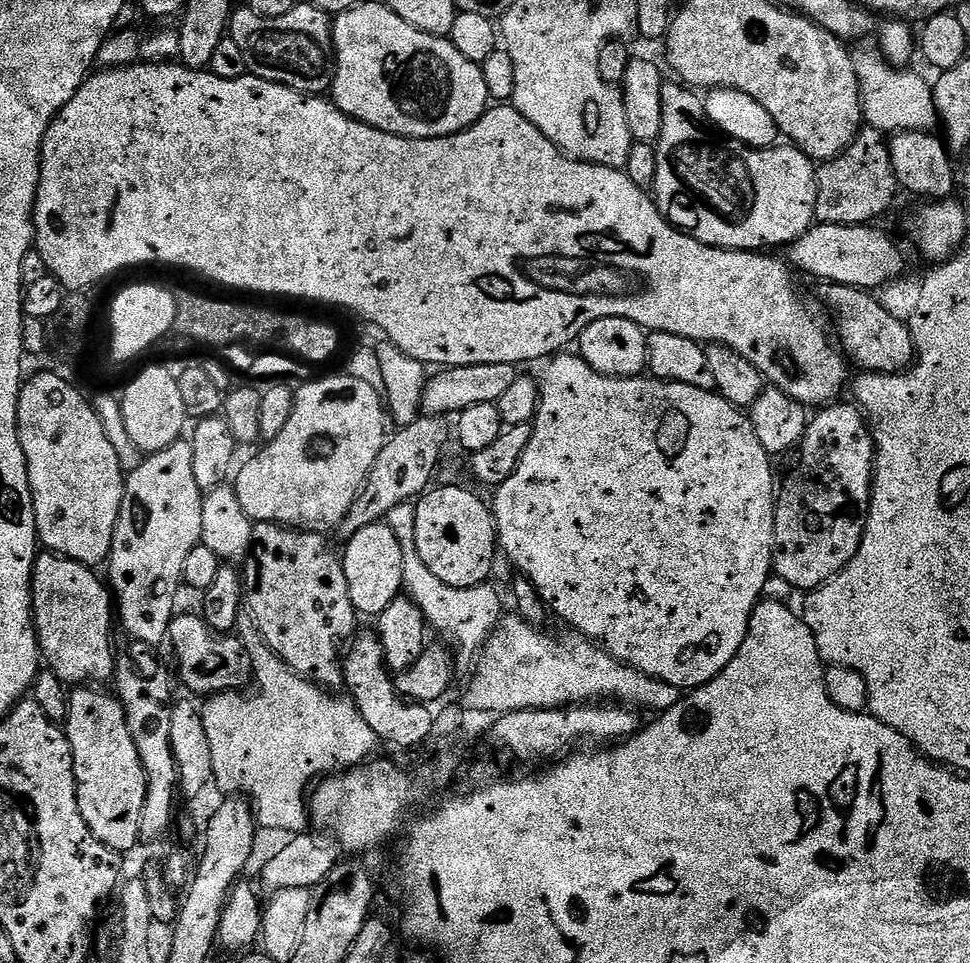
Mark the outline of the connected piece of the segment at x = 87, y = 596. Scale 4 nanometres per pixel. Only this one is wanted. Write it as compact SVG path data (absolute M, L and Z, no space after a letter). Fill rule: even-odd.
M47 550L36 557L32 571L32 615L36 621L36 635L40 637L43 663L65 686L104 686L116 675L117 657L112 656L112 640L108 635L114 626L114 599L109 585L95 576L87 564L79 564Z

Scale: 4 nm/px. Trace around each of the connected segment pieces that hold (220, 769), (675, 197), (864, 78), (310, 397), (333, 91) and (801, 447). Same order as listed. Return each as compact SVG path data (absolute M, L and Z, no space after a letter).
M246 610L238 614L234 632L252 663L252 678L247 690L218 692L215 696L207 697L200 708L210 744L210 758L213 759L212 779L225 794L239 794L250 801L261 829L269 828L272 832L287 834L307 833L310 804L306 793L313 787L314 781L365 763L378 747L376 735L351 698L333 694L286 666L286 662L282 662L282 658L270 650L262 634L258 634L258 626L254 626L254 618L250 618Z
M675 82L665 83L662 90L662 130L660 136L654 141L657 154L657 172L654 174L654 180L651 191L654 193L656 208L668 220L674 228L680 229L685 236L693 236L698 242L702 242L711 248L733 248L735 252L754 252L757 250L776 250L781 246L793 244L807 228L811 228L816 220L816 168L814 161L804 153L804 151L795 146L773 146L770 148L752 148L750 145L729 138L716 136L704 136L709 128L708 116L704 112L704 101L691 87L683 83Z
M875 47L872 48L851 49L854 74L858 74L864 124L885 134L932 132L938 124L936 103L932 97L933 85L929 81L927 84L918 73L908 72L912 70L907 67L889 64Z
M347 374L328 376L325 380L312 380L295 389L296 405L286 427L253 460L240 468L234 487L242 510L254 522L283 524L301 532L319 532L339 529L357 494L362 490L386 439L386 404L373 387Z
M362 2L353 8L347 8L345 12L339 13L332 20L332 46L334 49L334 75L332 77L332 87L330 89L330 99L338 110L342 110L350 118L362 122L366 126L374 126L374 130L382 130L386 134L398 134L399 136L409 136L410 138L438 138L439 136L453 136L456 132L468 128L478 118L484 115L490 107L490 97L486 90L486 78L482 78L480 65L470 62L470 58L465 58L458 54L458 50L453 46L451 39L442 36L431 36L398 18L394 10L390 10L382 2L368 4Z
M833 402L827 406L821 407L819 409L820 412L811 417L808 421L808 429L804 432L804 438L800 441L798 445L798 453L800 452L800 457L796 460L796 465L793 466L792 469L788 472L788 477L784 480L784 485L779 485L778 495L776 497L776 521L774 522L774 542L776 545L772 547L772 571L778 577L781 576L782 579L785 580L786 583L789 584L792 588L804 588L803 590L811 590L813 588L820 588L823 584L828 583L829 580L833 580L836 575L838 575L841 570L846 567L854 558L854 554L858 550L858 546L862 542L862 538L864 537L864 524L868 521L868 501L872 499L872 474L874 471L874 465L876 463L876 445L872 443L872 434L868 430L868 422L864 419L863 412L860 411L859 407L855 403L849 402L849 404L844 404L845 402Z

